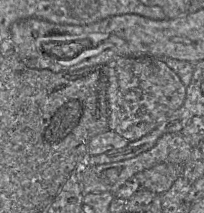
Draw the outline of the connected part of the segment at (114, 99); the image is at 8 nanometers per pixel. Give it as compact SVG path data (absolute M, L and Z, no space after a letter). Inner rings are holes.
M141 56L141 57L120 57L116 58L103 66L100 66L96 69L100 69L100 74L104 78L104 86L105 86L105 93L109 107L109 116L108 116L108 129L111 131L116 132L129 142L138 140L143 136L147 135L148 133L155 130L161 123L167 120L175 111L177 111L184 103L186 98L186 87L177 73L172 70L168 65L162 62L160 59L156 57L149 57L149 56Z

